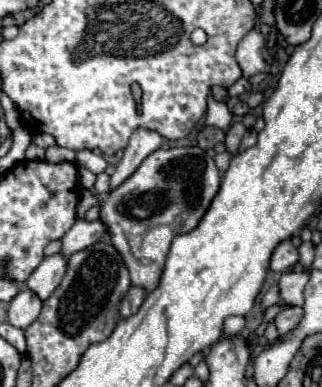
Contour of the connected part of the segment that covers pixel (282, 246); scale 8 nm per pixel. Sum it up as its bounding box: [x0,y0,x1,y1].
[270,240,298,272]

